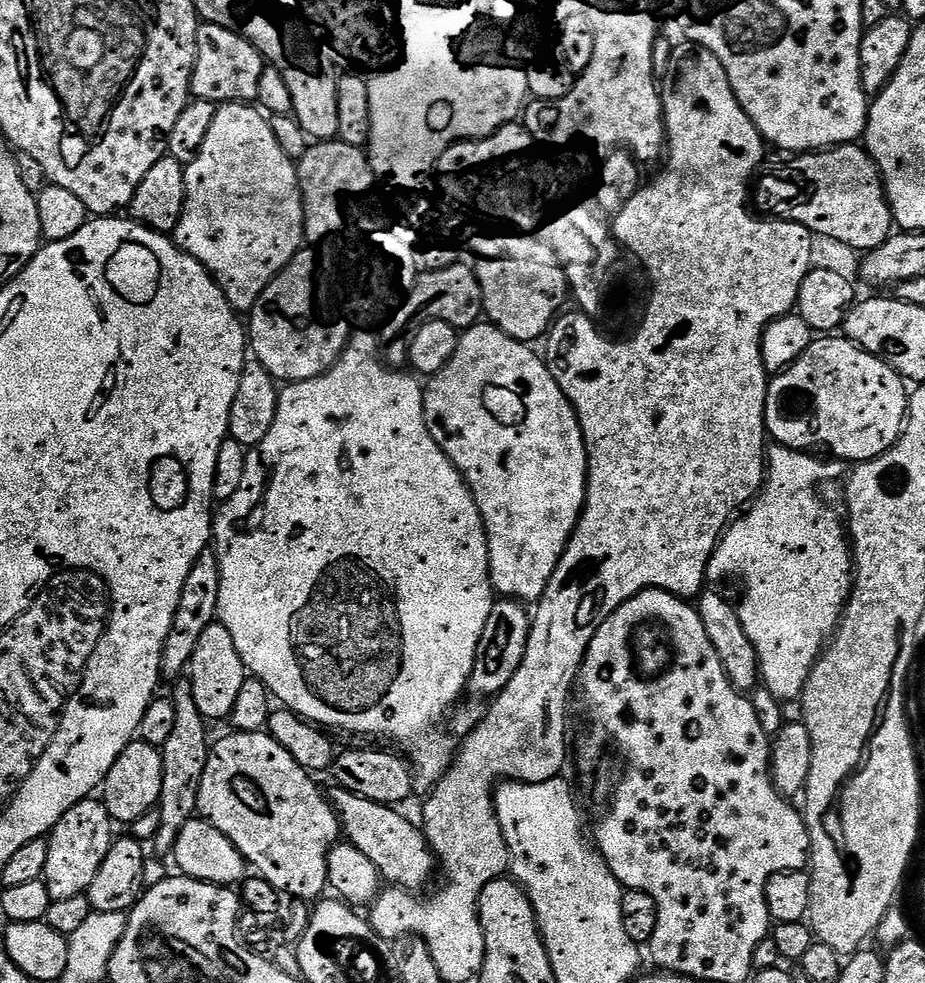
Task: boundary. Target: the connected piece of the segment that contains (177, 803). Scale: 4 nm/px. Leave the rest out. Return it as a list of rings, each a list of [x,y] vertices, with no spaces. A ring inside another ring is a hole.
[[[177,679],[174,687],[176,689],[170,692],[170,698],[174,702],[174,710],[178,713],[177,720],[170,738],[166,738],[164,747],[160,749],[162,790],[158,807],[162,814],[162,822],[158,822],[158,834],[154,841],[155,855],[160,858],[171,853],[182,826],[186,826],[186,822],[190,822],[197,815],[198,790],[202,786],[202,774],[206,774],[206,762],[210,751],[209,725],[198,710],[198,702],[194,702],[191,680]]]

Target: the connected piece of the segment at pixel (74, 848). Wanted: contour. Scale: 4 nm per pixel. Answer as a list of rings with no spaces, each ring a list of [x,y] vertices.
[[[89,798],[78,802],[73,808],[66,810],[64,817],[52,827],[47,837],[50,858],[46,858],[43,882],[46,890],[50,890],[50,898],[53,901],[87,893],[107,852],[111,850],[114,841],[112,827],[114,827],[112,815],[100,798]]]

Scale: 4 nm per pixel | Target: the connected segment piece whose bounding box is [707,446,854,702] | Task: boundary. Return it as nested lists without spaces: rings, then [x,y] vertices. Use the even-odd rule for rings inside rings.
[[[783,446],[767,449],[763,488],[747,511],[729,523],[708,563],[709,581],[741,580],[744,583],[744,597],[738,600],[742,630],[746,630],[746,638],[750,638],[756,651],[763,687],[781,702],[799,701],[803,697],[812,667],[840,627],[840,618],[854,583],[852,546],[845,521],[841,513],[839,516],[834,509],[828,508],[819,492],[820,484],[828,484],[845,475],[845,465],[840,462],[823,464],[812,456],[815,455]]]

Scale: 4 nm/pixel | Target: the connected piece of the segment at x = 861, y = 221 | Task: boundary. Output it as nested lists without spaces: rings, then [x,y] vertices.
[[[859,143],[800,154],[795,159],[796,170],[814,170],[814,208],[810,206],[804,214],[798,212],[802,218],[799,227],[809,228],[817,237],[825,236],[848,248],[857,248],[860,254],[882,246],[893,235],[892,211],[879,171]]]

